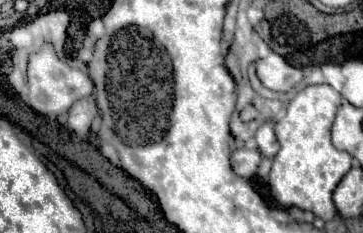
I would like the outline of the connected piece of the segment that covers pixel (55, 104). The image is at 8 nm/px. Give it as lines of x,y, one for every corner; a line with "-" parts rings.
49,43
43,45
39,53
29,57
27,73
29,73
29,95
35,103
35,109
43,115
63,115
71,109
75,101
79,101
81,97
89,97
93,93
93,83
87,77
87,73
61,63

